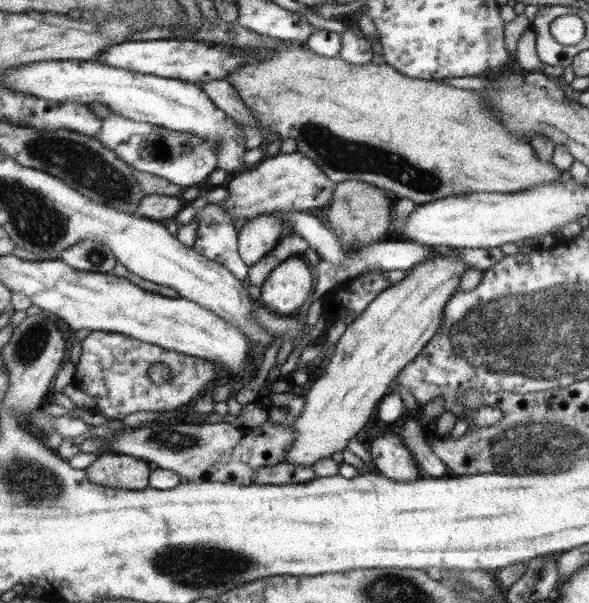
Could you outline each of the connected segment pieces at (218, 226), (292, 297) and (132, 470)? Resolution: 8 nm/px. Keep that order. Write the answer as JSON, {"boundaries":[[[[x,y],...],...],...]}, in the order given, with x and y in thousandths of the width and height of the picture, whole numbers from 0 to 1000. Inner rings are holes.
{"boundaries":[[[[351,338],[345,348],[334,348],[334,358],[338,381],[328,415],[368,438],[379,438],[402,464],[419,464],[423,444],[406,428],[396,362],[375,338]]],[[[508,425],[480,431],[467,441],[443,471],[443,494],[436,498],[450,514],[484,524],[514,504],[528,484],[528,451]]],[[[175,753],[144,776],[151,783],[151,796],[171,809],[195,809],[195,813],[219,813],[219,816],[243,816],[253,809],[253,776],[226,760],[226,756],[199,756],[199,753]]]]}

